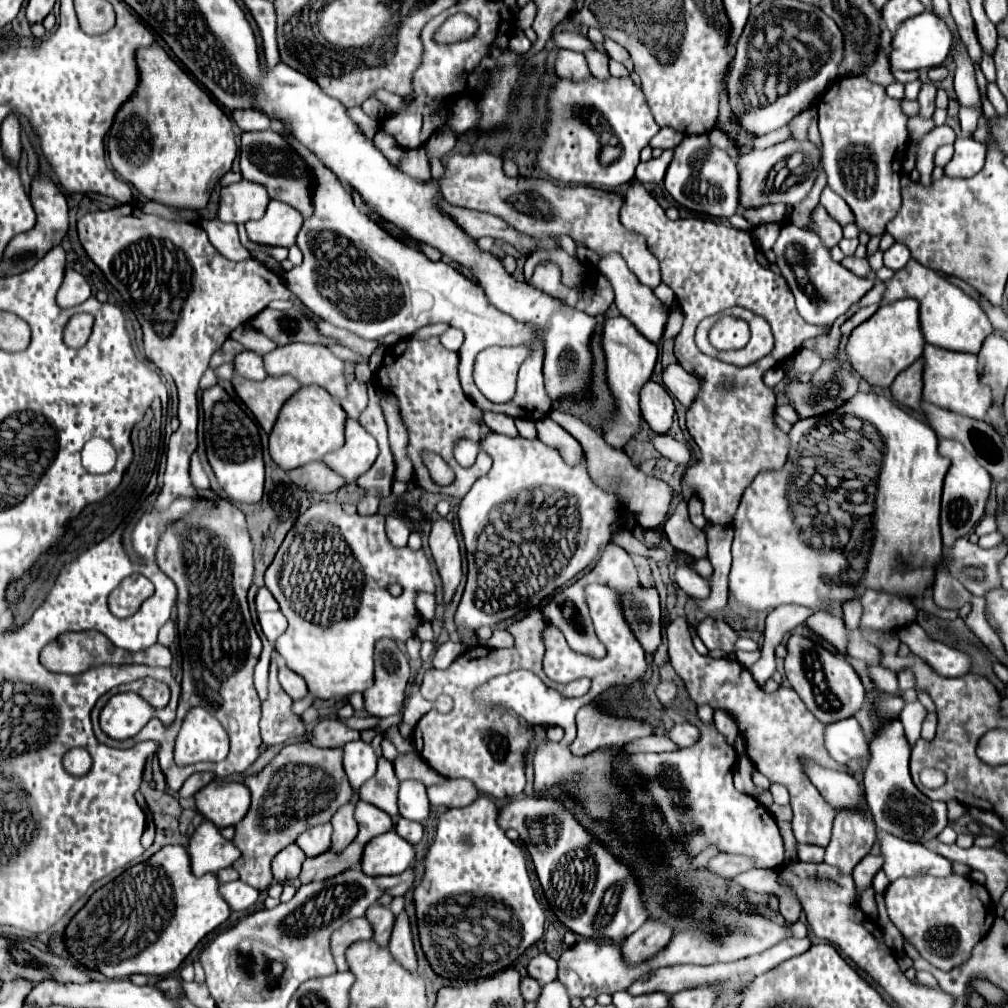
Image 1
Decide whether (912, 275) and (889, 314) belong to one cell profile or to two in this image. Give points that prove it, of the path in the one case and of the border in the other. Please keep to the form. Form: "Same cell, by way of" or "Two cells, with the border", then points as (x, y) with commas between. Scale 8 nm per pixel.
Two cells, with the border (880, 306), (908, 298), (915, 299), (915, 301), (918, 301), (920, 303), (921, 333), (924, 333), (926, 344)

